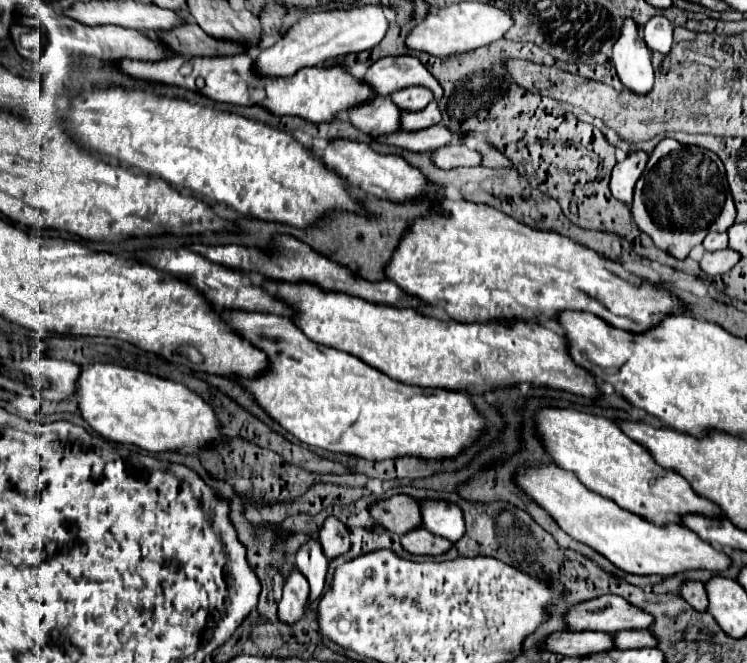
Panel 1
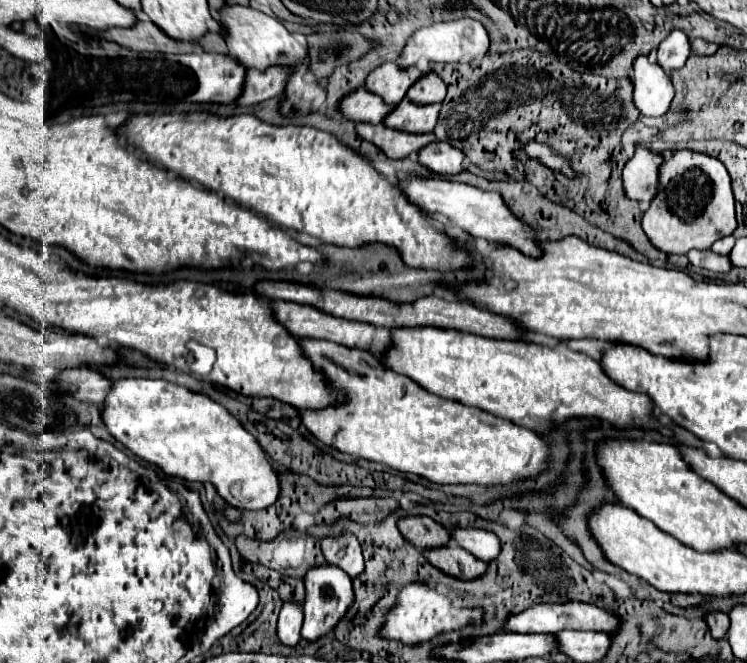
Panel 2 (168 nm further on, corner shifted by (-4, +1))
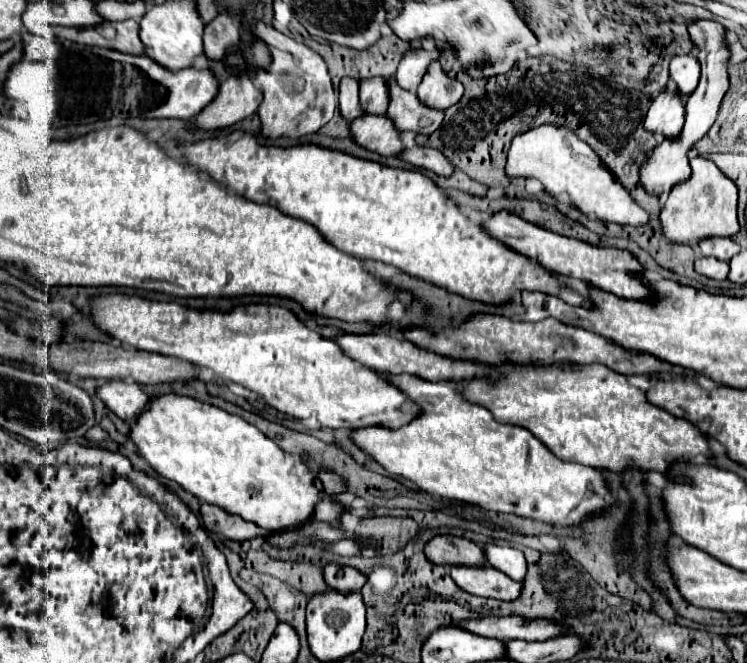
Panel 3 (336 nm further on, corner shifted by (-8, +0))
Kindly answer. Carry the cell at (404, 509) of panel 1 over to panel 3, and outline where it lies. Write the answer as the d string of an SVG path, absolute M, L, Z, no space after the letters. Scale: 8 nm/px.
M435 536L425 546L425 556L441 566L485 566L485 552L475 542L455 536Z

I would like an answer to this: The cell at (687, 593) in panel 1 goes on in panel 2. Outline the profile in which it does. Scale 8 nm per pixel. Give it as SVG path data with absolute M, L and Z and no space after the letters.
M711 611L711 613L705 613L705 621L713 633L715 639L721 639L727 635L727 629L729 629L729 617L721 611Z

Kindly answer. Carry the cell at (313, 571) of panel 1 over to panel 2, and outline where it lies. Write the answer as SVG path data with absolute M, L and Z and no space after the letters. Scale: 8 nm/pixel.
M323 563L323 565L315 565L307 571L305 575L305 605L303 605L303 627L301 627L301 637L307 641L315 641L321 635L331 633L331 629L337 625L337 621L345 615L345 611L351 607L353 601L353 585L351 585L351 577L347 573L343 573L341 569L337 569L331 563Z

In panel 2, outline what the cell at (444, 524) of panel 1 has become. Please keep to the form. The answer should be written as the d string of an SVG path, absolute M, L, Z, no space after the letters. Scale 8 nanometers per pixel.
M453 527L449 533L459 547L467 549L485 563L491 561L495 553L499 553L499 537L493 531L477 527Z

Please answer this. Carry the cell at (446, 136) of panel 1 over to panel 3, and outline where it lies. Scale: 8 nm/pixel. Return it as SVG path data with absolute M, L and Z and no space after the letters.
M365 114L349 124L353 140L381 156L397 156L403 150L399 130L387 116Z

